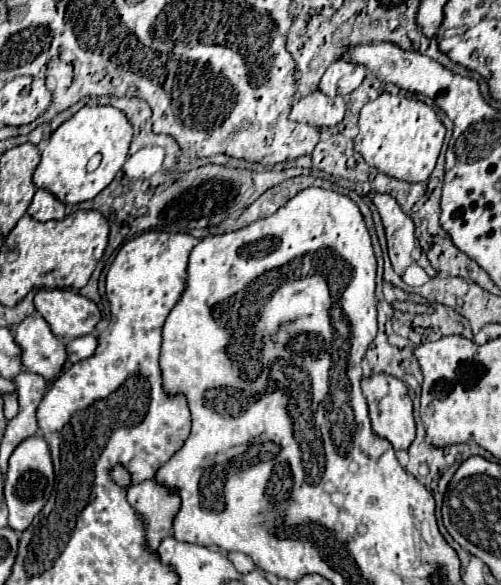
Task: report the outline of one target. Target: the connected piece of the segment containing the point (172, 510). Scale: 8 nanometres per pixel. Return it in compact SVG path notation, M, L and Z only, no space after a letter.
M121 465L110 471L111 478L121 487L128 487L127 501L143 519L145 545L151 553L157 551L163 537L171 535L171 521L179 509L179 497L169 489L159 487L153 479L130 484L130 474Z

